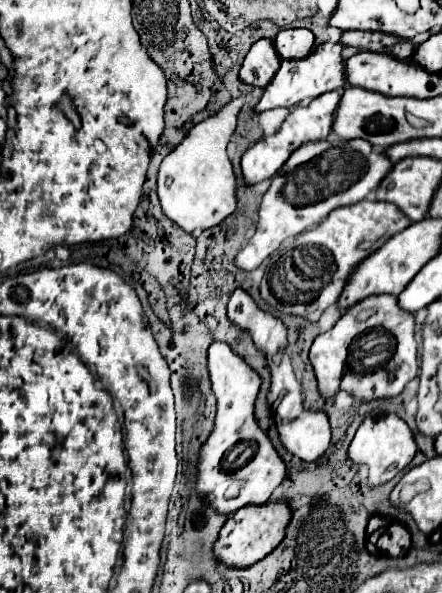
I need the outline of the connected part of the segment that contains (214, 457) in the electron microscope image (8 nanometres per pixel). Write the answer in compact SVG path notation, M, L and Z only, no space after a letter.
M212 342L208 350L208 368L212 390L218 398L218 414L214 432L206 440L198 460L198 492L206 494L208 504L222 512L234 514L248 504L268 502L274 488L286 476L286 464L272 446L270 436L258 426L254 418L254 402L260 390L260 378L226 346L226 342Z

